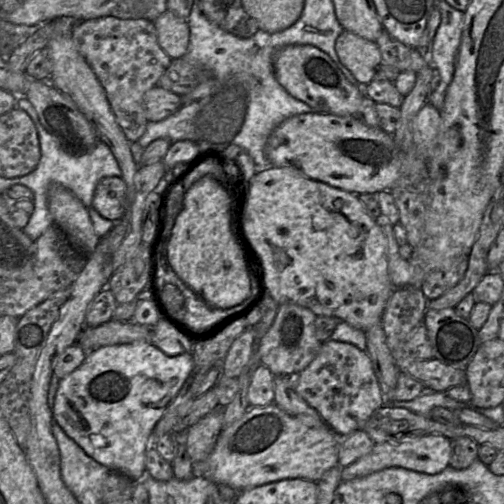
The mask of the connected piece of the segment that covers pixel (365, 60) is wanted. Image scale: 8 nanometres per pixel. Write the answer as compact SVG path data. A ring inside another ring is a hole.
M344 30L335 41L335 50L341 63L353 74L359 86L371 82L382 64L376 42Z

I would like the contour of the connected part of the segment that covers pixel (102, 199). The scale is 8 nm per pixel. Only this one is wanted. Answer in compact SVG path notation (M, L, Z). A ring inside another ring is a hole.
M122 177L102 178L95 188L92 205L102 217L119 221L128 208L128 188Z

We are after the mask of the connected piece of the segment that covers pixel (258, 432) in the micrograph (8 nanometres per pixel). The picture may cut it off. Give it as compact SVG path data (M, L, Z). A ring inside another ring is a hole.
M275 403L250 407L241 419L224 427L204 463L193 463L194 476L203 476L216 485L229 485L237 491L284 479L318 482L326 471L339 465L340 440L327 424L308 427Z

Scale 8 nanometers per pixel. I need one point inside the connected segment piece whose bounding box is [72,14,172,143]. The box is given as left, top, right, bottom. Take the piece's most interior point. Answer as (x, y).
(124, 54)

